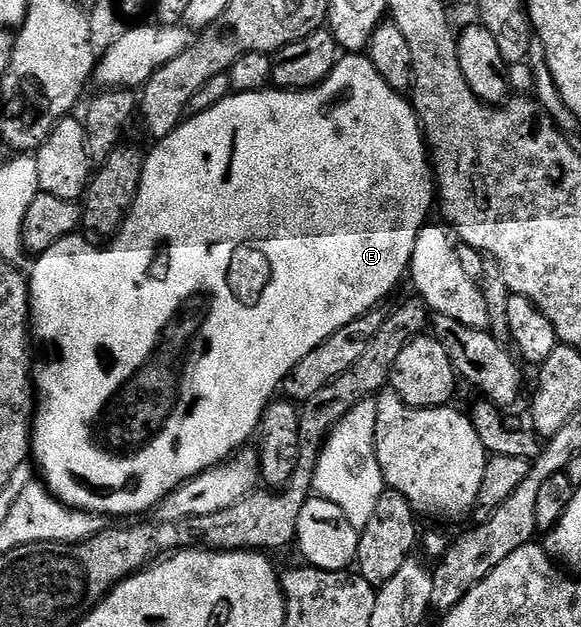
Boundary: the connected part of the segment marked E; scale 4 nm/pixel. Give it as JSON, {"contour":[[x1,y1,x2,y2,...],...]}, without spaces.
{"contour":[[360,53,360,54,346,54,346,55,345,55,345,56,344,56,344,57,341,57,341,58,338,58,338,61,337,61,337,64,335,64,335,65,334,65,334,66,333,66,333,72,331,72,331,73,330,73,330,74,329,74,329,75,328,75,328,76,327,76,327,77,326,77,326,78,325,78,325,79,324,79,324,80,323,80,323,82,322,82,322,83,320,83,320,84,319,84,319,85,318,85,318,86,317,86,317,87,308,87,308,88,307,88,307,90,306,90,306,91,278,91,278,90,276,90,276,89,266,89,266,90,264,90,264,91,249,91,249,92,242,92,242,93,231,93,231,94,229,94,229,96,228,96,228,97,226,97,226,99,224,99,224,100,223,100,223,101,219,101,219,102,218,102,218,103,217,103,217,104,215,104,215,105,214,105,214,107,212,107,212,108,211,108,211,109,207,109,207,110,206,110,206,111,204,111,204,112,203,112,203,113,199,113,199,114,198,114,198,115,195,115,195,116,192,116,192,117,189,117,189,118,186,118,186,119,185,119,185,120,184,120,184,121,182,121,182,122,180,122,180,123,178,123,178,125,177,125,177,128,175,128,175,129,174,129,174,130,173,130,173,132,171,132,171,133,170,133,170,135,168,135,168,137,167,137,167,138,166,138,166,139,163,139,163,140,160,140,160,142,158,142,158,143,157,143,157,144,156,144,156,146,157,146,157,148,155,148,155,149,154,149,154,151,153,151,153,152,151,152,151,153,150,153,150,152,148,152,148,154,146,154,146,155,145,155,145,168,144,168,144,169,143,169,143,177,142,177,142,178,141,178,141,184,140,184,140,185,139,185,139,193,138,193,138,194,137,194,137,196,136,196,136,197,135,197,135,201,134,201,134,202,133,202,133,208,132,208,132,209,130,209,130,211,129,211,129,215,128,215,128,217,127,217,127,218,125,218,125,224,123,224,123,226,121,226,121,230,120,230,120,231,118,231,118,232,117,232,117,234,116,234,116,235,114,235,114,236,112,236,112,238,110,238,110,239,109,239,109,240,108,240,108,242,106,242,106,243,109,243,109,244,107,244,107,245,106,245,106,247,96,247,96,245,95,245,95,244,93,244,93,243,88,243,88,241,87,241,87,240,85,240,85,239,84,239,84,237,85,237,85,238,86,238,86,236,85,236,85,235,84,235,84,234,81,234,81,233,74,233,74,234,72,234,72,235,68,235,68,236,67,236,67,237,66,237,66,238,65,238,65,239,64,239,64,240,63,240,63,241,59,241,59,242,58,242,58,243,56,243,56,244,55,244,55,245,51,245,51,249,47,249,47,250,46,250,46,251,45,251,45,252,44,252,44,253,43,253,43,254,42,254,42,255,39,255,39,256,36,256,36,259,35,259,35,262,34,262,34,263,37,263,37,264,35,264,35,265,34,265,34,267,33,267,33,275,32,275,32,274,31,274,31,278,30,278,30,279,29,279,29,314,30,314,30,316,31,316,31,339,32,339,32,342,33,342,33,343,34,343,34,344,35,344,35,347,36,347,36,350,37,350,37,347,38,347,38,349,39,349,39,350,41,350,41,356,39,356,39,357,38,357,38,359,37,359,37,356,36,356,36,359,35,359,35,362,34,362,34,363,33,363,33,364,32,364,32,367,31,367,31,378,32,378,32,380,33,380,33,385,34,385,34,388,35,388,35,418,34,418,34,419,33,419,33,420,32,420,32,423,31,423,31,455,32,455,32,458,33,458,33,459,34,459,34,460,35,460,35,467,36,467,36,470,37,470,37,471,38,471,38,472,39,472,39,475,40,475,40,478,41,478,41,479,42,479,42,480,43,480,43,482,44,482,44,484,45,484,45,486,46,486,46,487,48,487,48,488,49,488,49,493,50,493,50,495,52,495,52,496,53,496,53,498,55,498,55,499,57,499,57,500,58,500,58,501,60,501,60,503,64,503,64,504,65,504,65,506,67,506,67,507,71,507,71,508,74,508,74,509,76,509,76,510,79,510,79,511,88,511,88,512,90,512,90,513,92,513,92,514,95,514,95,515,99,515,99,516,102,516,102,517,108,517,108,515,139,515,139,516,135,516,135,517,141,517,141,516,144,516,144,515,141,515,141,514,143,514,143,513,144,513,144,511,149,511,149,512,152,512,152,511,153,511,153,510,154,510,154,508,156,508,156,506,157,506,157,504,159,504,159,503,162,503,162,501,164,501,164,499,165,499,165,498,166,498,166,497,168,497,168,495,170,495,170,493,171,493,171,492,173,492,173,491,175,491,175,490,177,490,177,488,178,488,178,487,182,487,182,486,183,486,183,484,184,484,184,483,187,483,187,482,189,482,189,480,191,480,191,479,195,479,195,478,197,478,197,476,199,476,199,475,202,475,202,474,204,474,204,472,205,472,205,471,211,471,211,470,213,470,213,468,215,468,215,467,219,467,219,466,221,466,221,464,222,464,222,463,224,463,224,462,226,462,226,460,228,460,228,459,229,459,229,458,230,458,230,456,232,456,232,455,233,455,233,454,231,454,231,453,232,453,232,451,234,451,234,453,237,453,237,452,240,452,240,451,241,451,241,450,242,450,242,448,244,448,244,447,245,447,245,446,246,446,246,444,248,444,248,443,245,443,245,442,247,442,247,441,248,441,248,439,249,439,249,438,251,438,251,437,252,437,252,435,253,435,253,438,254,438,254,436,256,436,256,435,257,435,257,434,258,434,258,431,259,431,259,428,260,428,260,426,261,426,261,418,262,418,262,417,263,417,263,413,264,413,264,412,265,412,265,411,266,411,266,410,267,410,267,409,268,409,268,408,269,408,269,404,270,404,270,403,272,403,272,402,274,402,274,399,275,399,275,396,276,396,276,395,273,395,273,394,275,394,275,393,276,393,276,391,277,391,277,394,278,394,278,392,280,392,280,391,281,391,281,390,282,390,282,387,283,387,283,384,284,384,284,382,285,382,285,378,286,378,286,377,287,377,287,373,291,373,291,369,295,369,295,365,299,365,299,361,303,361,303,357,307,357,307,353,311,353,311,349,315,349,315,348,316,348,316,347,318,347,318,346,319,346,319,344,321,344,321,343,322,343,322,342,323,342,323,341,327,341,327,337,331,337,331,333,335,333,335,332,336,332,336,331,338,331,338,330,339,330,339,329,343,329,343,325,347,325,347,324,348,324,348,323,350,323,350,322,351,322,351,321,355,321,355,320,356,320,356,319,358,319,358,318,359,318,359,316,360,316,360,315,365,315,365,314,366,314,366,313,368,313,368,311,372,311,372,310,373,310,373,308,374,308,374,307,376,307,376,306,378,306,378,305,381,305,381,304,384,304,384,303,385,303,385,302,386,302,386,301,385,301,385,300,384,300,384,299,385,299,385,298,387,298,387,297,388,297,388,295,389,295,389,294,391,294,391,293,392,293,392,291,393,291,393,290,395,290,395,289,396,289,396,287,397,287,397,282,399,282,399,281,400,281,400,279,401,279,401,278,402,278,402,279,403,279,403,280,404,280,404,279,405,279,405,278,406,278,406,275,407,275,407,272,408,272,408,270,409,270,409,262,410,262,410,261,411,261,411,257,412,257,412,256,413,256,413,254,414,254,414,253,415,253,415,241,416,241,416,240,417,240,417,238,418,238,418,237,419,237,419,233,420,233,420,232,421,232,421,230,423,230,423,228,425,228,425,227,426,227,426,225,427,225,427,224,428,224,428,223,429,223,429,222,430,222,430,219,429,219,429,210,431,210,431,209,432,209,432,207,433,207,433,210,434,210,434,207,435,207,435,180,434,180,434,177,433,177,433,172,432,172,432,170,431,170,431,164,430,164,430,162,429,162,429,157,428,157,428,154,427,154,427,148,426,148,426,146,425,146,425,136,424,136,424,135,422,135,422,133,421,133,421,126,420,126,420,125,418,125,418,123,417,123,417,116,416,116,416,115,414,115,414,113,413,113,413,105,412,105,412,102,410,102,410,100,409,100,409,99,408,99,408,98,405,98,405,97,399,97,399,95,398,95,398,92,396,92,396,91,391,91,391,90,390,90,390,89,389,89,389,87,388,87,388,85,386,85,386,83,383,83,383,82,381,82,381,79,380,79,380,78,379,78,379,76,377,76,377,75,375,75,375,74,373,74,373,69,372,69,372,67,370,67,370,66,368,66,368,65,367,65,367,59,366,59,366,56,365,56,365,55,364,55,364,54,361,54,361,53]]}

